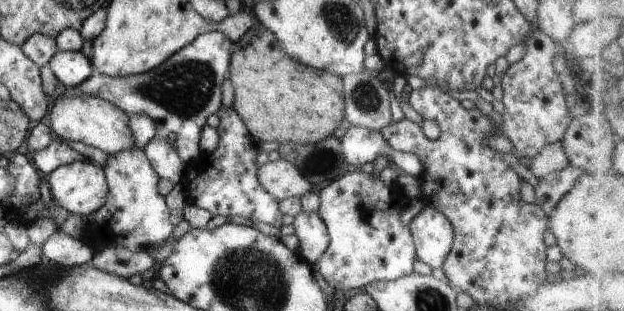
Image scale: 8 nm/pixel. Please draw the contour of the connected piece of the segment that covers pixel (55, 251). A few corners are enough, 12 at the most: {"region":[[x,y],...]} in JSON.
{"region":[[66,232],[42,244],[42,258],[62,266],[92,262],[93,250]]}

